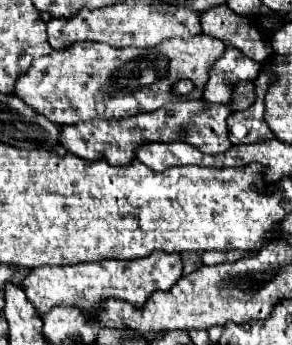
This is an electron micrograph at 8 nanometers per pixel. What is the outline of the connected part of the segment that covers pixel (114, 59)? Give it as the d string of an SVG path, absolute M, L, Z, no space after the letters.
M205 34L197 38L189 38L187 42L183 38L169 38L157 44L155 48L139 50L139 48L113 48L97 42L79 42L77 46L69 46L69 50L55 50L47 56L41 56L33 60L33 66L17 80L17 96L29 104L37 114L43 114L45 118L61 124L71 126L81 120L93 120L93 118L105 118L105 120L119 120L143 112L155 112L167 102L175 102L175 96L171 94L171 86L187 78L195 84L191 98L201 98L203 86L207 82L207 72L213 66L217 58L225 52L225 44L217 38L209 38Z

